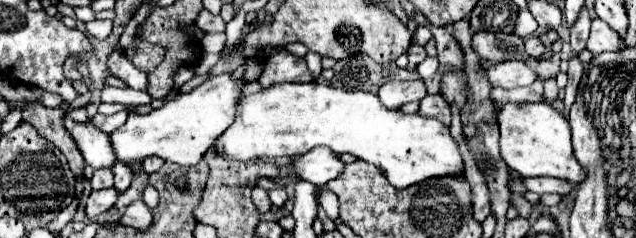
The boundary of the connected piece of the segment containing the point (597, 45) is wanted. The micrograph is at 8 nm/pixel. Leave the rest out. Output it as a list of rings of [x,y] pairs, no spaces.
[[[596,17],[592,21],[592,31],[590,31],[586,49],[592,55],[604,53],[604,51],[618,51],[620,49],[620,35],[610,25],[606,25],[602,19]]]

